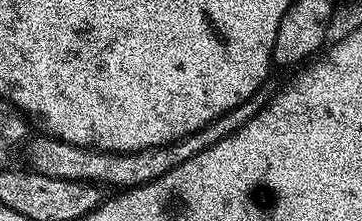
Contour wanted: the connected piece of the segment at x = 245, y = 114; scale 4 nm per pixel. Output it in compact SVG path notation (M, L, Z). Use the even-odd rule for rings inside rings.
M258 99L246 100L241 106L230 108L221 118L209 122L204 128L198 128L192 136L186 136L180 140L174 140L172 144L166 144L164 148L146 148L136 152L98 152L96 148L82 148L76 144L70 144L50 134L42 134L35 141L32 139L26 145L27 160L32 169L49 178L65 178L75 182L89 182L100 186L111 186L113 190L126 190L136 188L142 184L153 182L161 178L169 170L181 166L181 162L189 162L193 154L201 154L213 142L225 138L236 132L241 125L247 124L255 113L259 111L261 104Z

